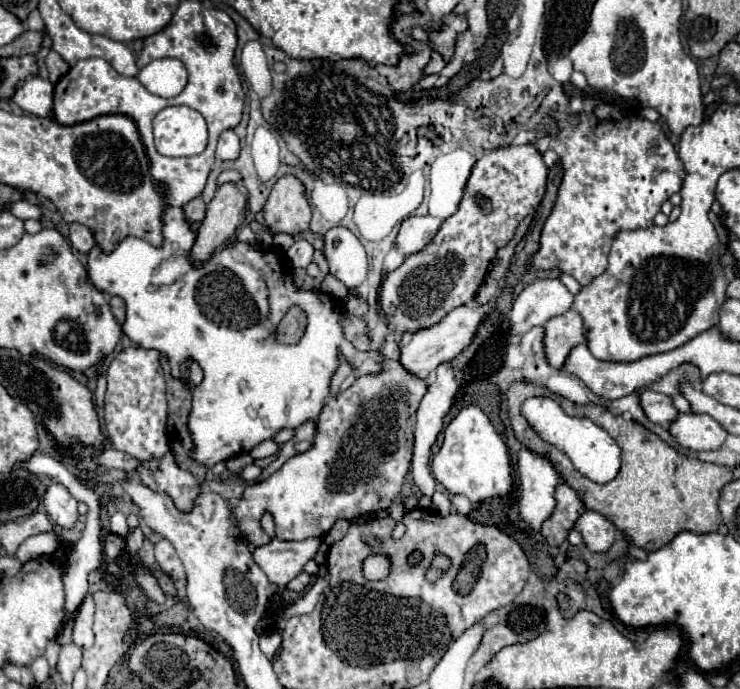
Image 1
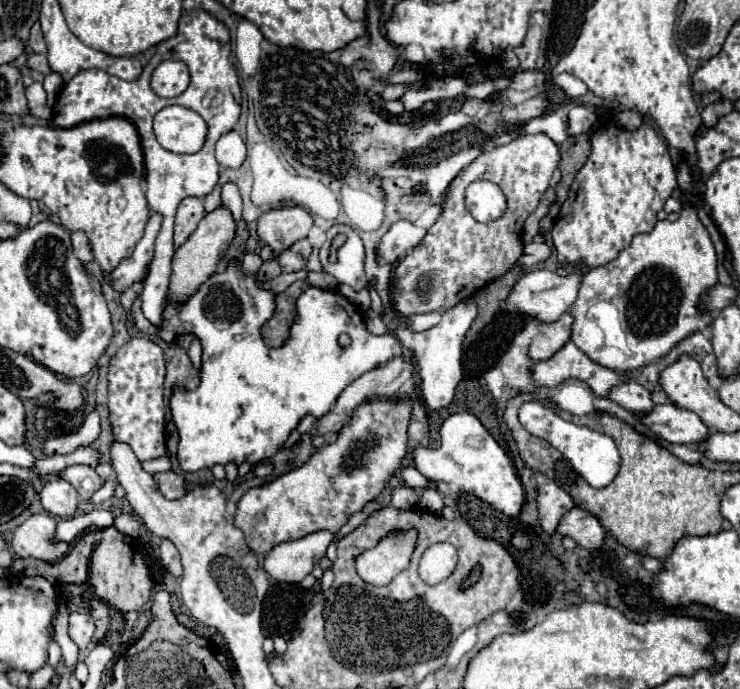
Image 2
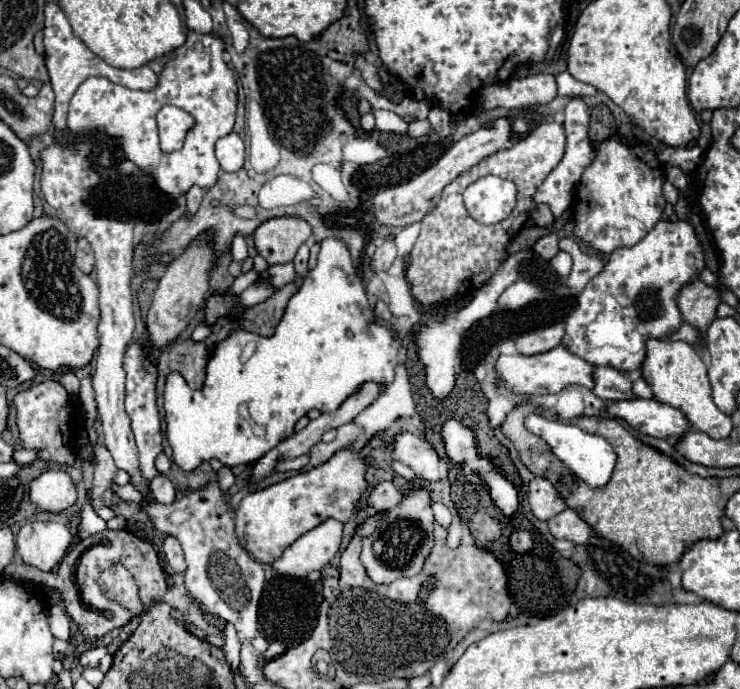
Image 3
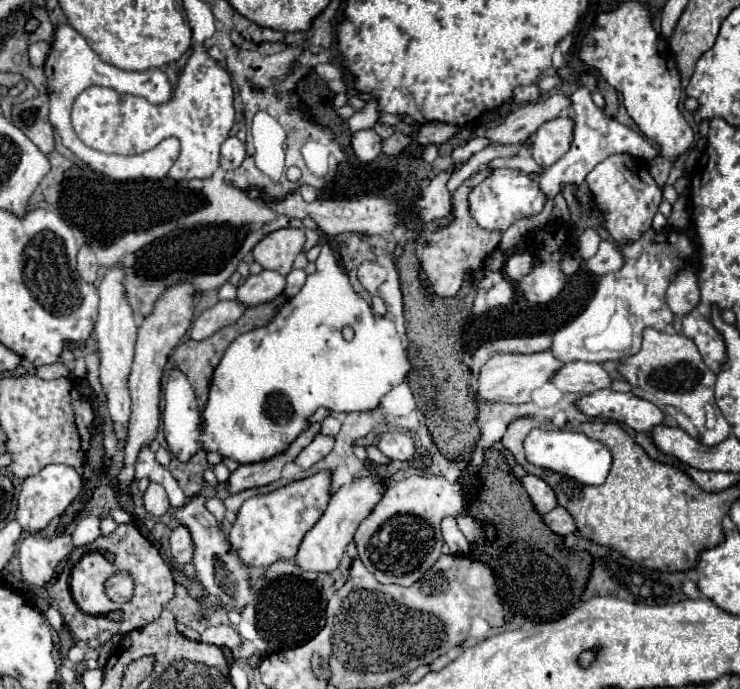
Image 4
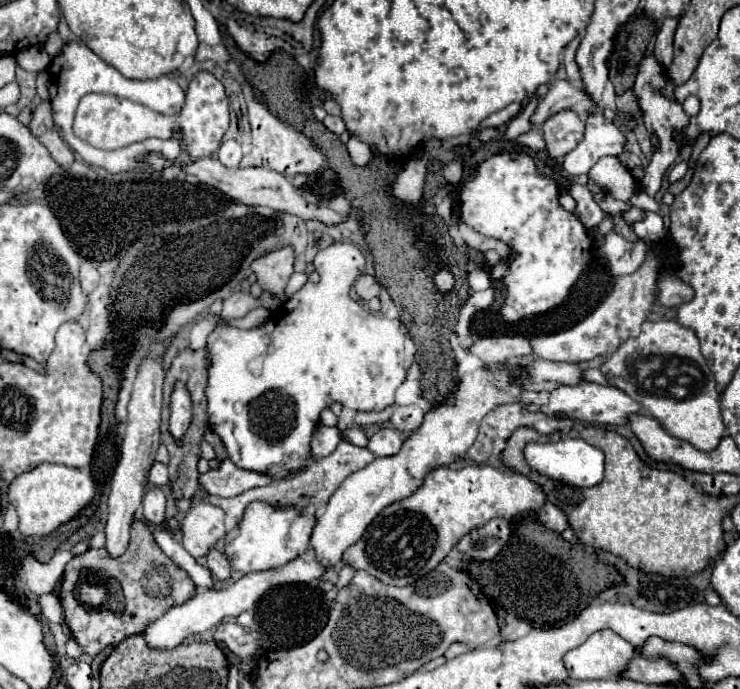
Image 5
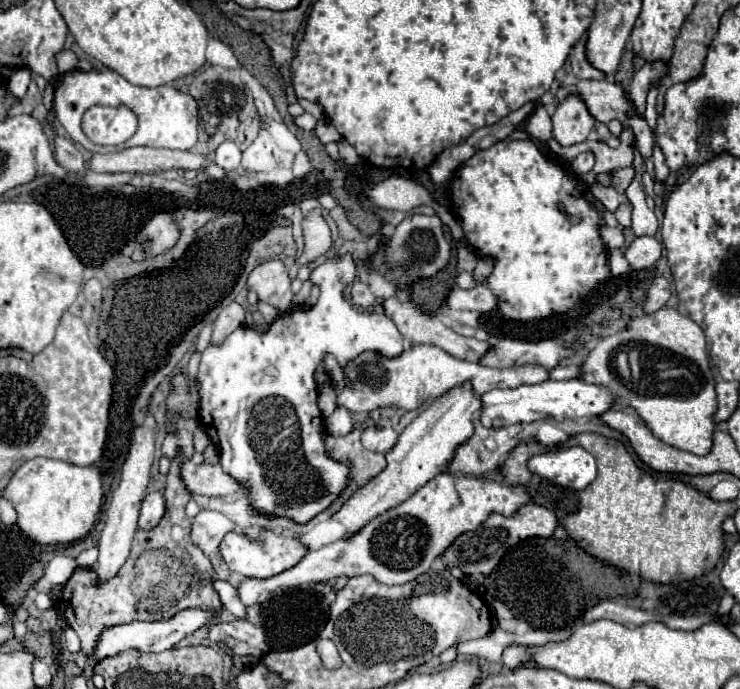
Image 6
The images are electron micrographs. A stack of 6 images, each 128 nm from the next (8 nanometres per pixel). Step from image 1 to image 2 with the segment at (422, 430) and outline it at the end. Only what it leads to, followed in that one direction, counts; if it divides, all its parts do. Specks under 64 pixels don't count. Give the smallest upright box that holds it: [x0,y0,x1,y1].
[392,300,478,514]

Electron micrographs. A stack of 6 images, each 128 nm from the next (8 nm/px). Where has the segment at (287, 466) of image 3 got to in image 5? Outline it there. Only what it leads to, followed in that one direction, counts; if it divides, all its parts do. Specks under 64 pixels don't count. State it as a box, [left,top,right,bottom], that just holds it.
[312,426,340,456]

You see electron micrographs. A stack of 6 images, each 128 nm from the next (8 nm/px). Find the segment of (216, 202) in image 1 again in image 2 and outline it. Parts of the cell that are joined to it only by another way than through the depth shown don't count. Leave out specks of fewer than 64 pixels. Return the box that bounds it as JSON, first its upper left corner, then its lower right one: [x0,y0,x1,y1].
[166,206,236,306]

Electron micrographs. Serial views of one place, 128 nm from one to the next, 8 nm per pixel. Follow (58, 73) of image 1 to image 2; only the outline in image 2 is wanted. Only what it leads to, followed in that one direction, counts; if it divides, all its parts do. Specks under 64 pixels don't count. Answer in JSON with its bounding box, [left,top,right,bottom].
[26,52,50,74]

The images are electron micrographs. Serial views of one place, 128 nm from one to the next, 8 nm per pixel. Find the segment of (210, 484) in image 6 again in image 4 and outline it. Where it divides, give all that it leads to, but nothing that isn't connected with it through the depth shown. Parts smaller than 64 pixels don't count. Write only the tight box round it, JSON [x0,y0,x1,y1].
[226,422,320,494]

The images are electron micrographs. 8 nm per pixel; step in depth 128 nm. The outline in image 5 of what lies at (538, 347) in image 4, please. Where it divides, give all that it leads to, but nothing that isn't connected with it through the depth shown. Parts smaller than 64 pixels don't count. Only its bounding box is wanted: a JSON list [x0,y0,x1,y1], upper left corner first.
[470,335,532,366]

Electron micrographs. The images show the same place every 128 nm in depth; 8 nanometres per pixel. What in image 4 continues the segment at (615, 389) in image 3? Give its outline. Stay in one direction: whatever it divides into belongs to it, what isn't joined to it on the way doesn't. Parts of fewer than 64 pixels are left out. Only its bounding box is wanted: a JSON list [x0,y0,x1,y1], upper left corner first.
[550,362,610,392]

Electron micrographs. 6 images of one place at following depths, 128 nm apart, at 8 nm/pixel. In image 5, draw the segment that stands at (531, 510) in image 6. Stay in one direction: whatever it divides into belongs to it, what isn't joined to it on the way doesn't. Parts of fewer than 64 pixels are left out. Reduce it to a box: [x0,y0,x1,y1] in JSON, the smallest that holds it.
[456,502,568,562]

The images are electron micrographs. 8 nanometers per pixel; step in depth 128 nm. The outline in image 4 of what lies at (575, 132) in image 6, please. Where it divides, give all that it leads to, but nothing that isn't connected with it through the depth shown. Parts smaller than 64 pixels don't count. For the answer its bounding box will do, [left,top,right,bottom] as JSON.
[532,118,574,168]

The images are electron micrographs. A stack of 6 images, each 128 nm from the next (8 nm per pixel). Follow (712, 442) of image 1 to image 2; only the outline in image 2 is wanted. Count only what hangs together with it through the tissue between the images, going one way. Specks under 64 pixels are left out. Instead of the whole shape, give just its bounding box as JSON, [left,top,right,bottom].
[638,404,710,444]

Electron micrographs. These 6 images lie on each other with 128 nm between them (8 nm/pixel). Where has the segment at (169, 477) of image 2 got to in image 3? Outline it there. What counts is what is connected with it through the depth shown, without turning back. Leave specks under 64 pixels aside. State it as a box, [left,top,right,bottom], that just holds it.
[148,476,176,504]

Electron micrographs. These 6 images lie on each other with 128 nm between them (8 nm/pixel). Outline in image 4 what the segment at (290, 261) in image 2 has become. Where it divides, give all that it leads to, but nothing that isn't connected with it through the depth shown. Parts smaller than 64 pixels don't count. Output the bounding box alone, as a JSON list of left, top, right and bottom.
[236,270,286,308]

